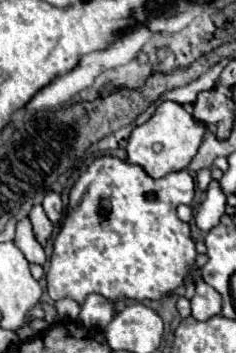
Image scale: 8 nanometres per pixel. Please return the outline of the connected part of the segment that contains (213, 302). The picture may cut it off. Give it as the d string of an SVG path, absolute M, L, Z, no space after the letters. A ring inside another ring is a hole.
M204 280L196 282L196 294L192 298L192 316L196 320L208 320L220 314L220 294L204 284Z

